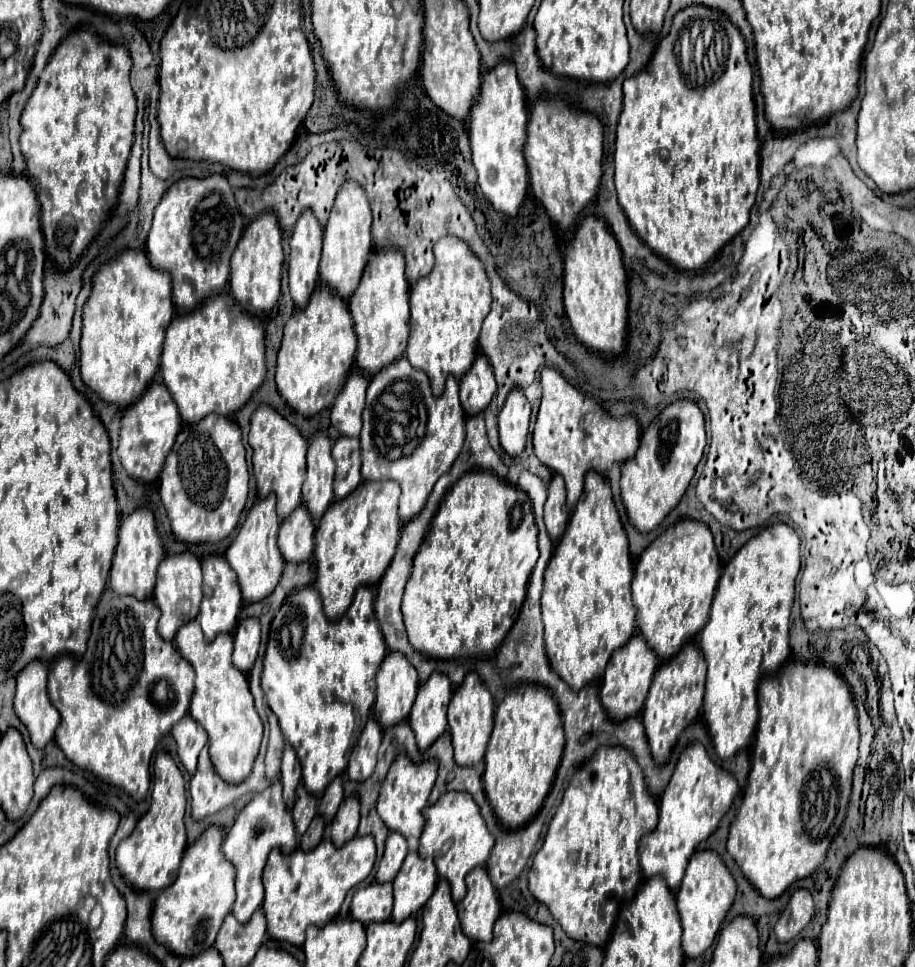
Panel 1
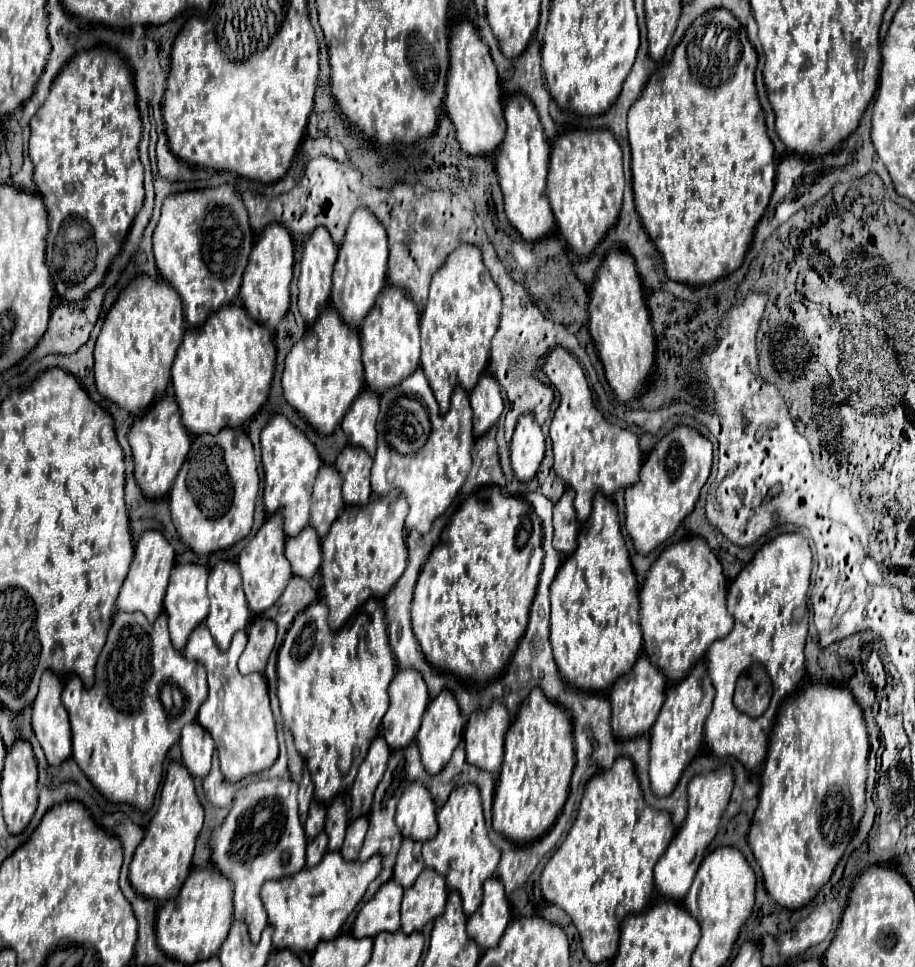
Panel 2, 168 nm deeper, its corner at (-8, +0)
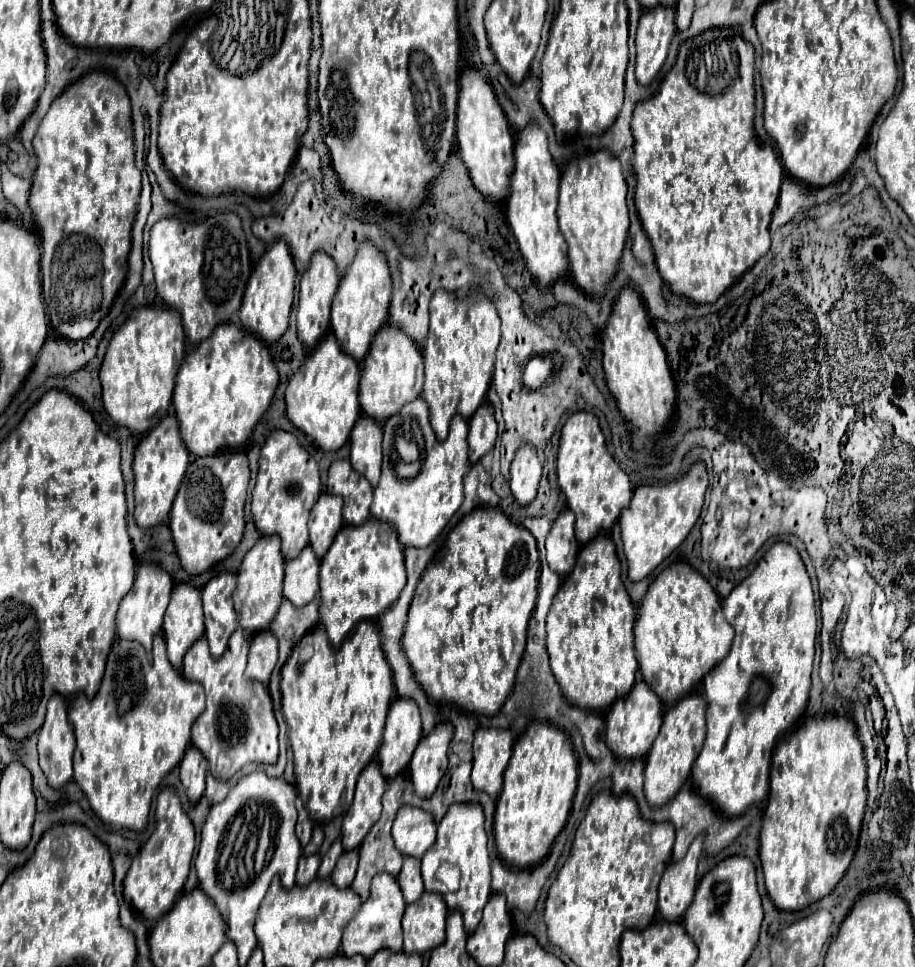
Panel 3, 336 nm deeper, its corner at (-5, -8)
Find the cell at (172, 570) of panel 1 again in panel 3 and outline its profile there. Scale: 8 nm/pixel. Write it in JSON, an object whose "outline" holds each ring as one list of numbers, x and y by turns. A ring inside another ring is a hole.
{"outline":[[189,584,175,586,169,608,165,612,163,636,169,662,175,666,175,670,181,668,183,656,191,648,191,644,204,635,203,608,199,594,201,590]]}

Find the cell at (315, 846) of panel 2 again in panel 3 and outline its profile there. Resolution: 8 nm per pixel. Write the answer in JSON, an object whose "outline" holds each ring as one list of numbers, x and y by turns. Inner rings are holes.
{"outline":[[301,856,299,858,299,870,297,870,297,886,307,886,317,878,317,870,321,864,321,856]]}

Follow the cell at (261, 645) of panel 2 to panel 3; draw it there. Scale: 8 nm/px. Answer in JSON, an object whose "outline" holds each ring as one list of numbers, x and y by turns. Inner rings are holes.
{"outline":[[269,630,255,634,249,648,249,664,245,670,247,678,267,684,275,668,275,662,277,662,277,638]]}

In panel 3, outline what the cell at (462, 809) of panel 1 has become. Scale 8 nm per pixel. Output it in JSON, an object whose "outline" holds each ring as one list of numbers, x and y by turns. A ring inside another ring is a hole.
{"outline":[[453,804,441,824,437,826,437,842,427,850,423,856,423,880,425,880,425,890,429,892,443,892,443,900,451,910,459,910,463,916,463,924,467,934,475,930,481,922,481,912,483,906,487,904,491,896,491,866,489,866,489,854,487,854,487,834,483,828,483,808,479,804],[443,862,453,862,459,866,461,880,459,880,459,890,455,892,445,892,441,890,443,884,435,880,435,872]]}

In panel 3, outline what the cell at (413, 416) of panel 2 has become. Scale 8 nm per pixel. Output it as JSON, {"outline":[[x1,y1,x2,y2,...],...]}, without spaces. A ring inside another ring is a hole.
{"outline":[[417,398,409,402,401,414,391,416,383,424,383,472,381,480,373,492,373,506,371,514,373,518,379,518,383,522,391,522,399,534,401,544,413,546,413,548,425,548,429,546,441,530,447,526,451,516,457,512,457,508,463,502,463,478,469,470,469,460,467,460,467,432,469,426,461,416,455,416,455,426,451,428,447,442,439,442,433,436,431,424,429,424,429,410,423,398]]}

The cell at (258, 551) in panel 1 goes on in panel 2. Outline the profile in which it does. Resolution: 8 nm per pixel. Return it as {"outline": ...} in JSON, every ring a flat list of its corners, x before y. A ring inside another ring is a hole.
{"outline":[[278,510,276,514,270,514,266,518,266,522,258,528,254,538,246,544,246,548,238,556,238,568,240,568,240,574,242,574,248,608,254,614,260,614,260,612,268,610,282,596,282,590,286,590,286,586,288,586,288,582,292,578,290,562,284,556,286,536,284,536,282,520,284,520,282,510]]}

